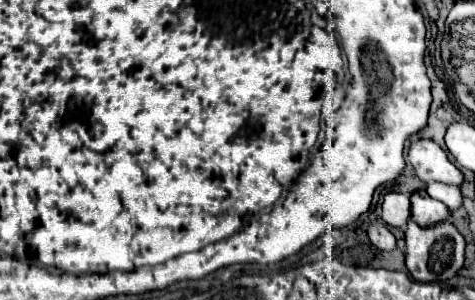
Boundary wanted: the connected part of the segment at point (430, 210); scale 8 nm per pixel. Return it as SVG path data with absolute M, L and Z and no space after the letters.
M415 191L411 195L411 219L421 227L429 227L431 223L439 223L439 219L447 219L449 211L443 203L431 199L427 191Z

